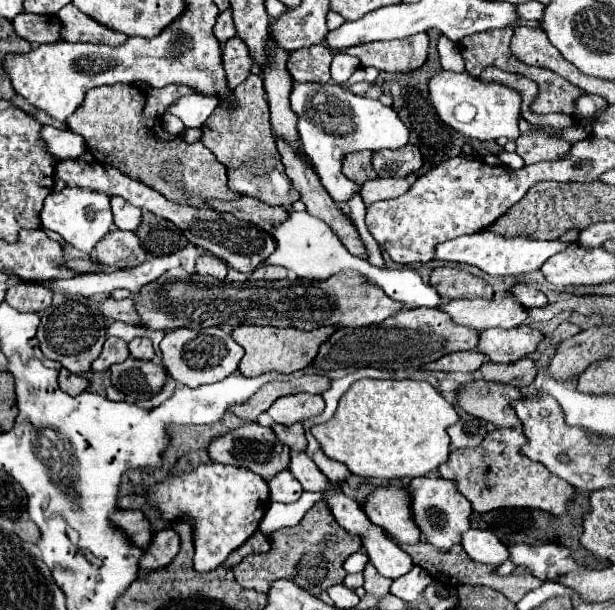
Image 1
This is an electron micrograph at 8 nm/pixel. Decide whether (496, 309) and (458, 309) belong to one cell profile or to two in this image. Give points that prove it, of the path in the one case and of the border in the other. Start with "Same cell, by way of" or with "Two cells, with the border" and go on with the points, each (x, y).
Same cell, by way of (476, 311)

